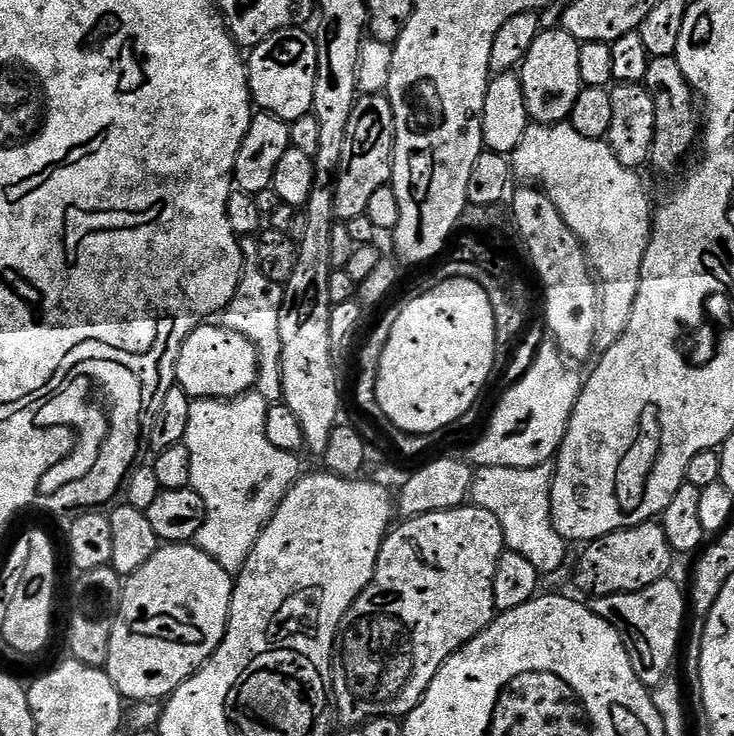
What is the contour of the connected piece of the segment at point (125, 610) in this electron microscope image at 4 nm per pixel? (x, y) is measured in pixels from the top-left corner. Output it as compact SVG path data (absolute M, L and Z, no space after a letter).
M192 542L187 544L164 544L163 546L157 547L154 555L152 555L133 576L127 577L127 579L123 581L122 591L120 593L120 609L116 612L116 621L112 627L112 633L110 634L110 658L106 665L106 671L125 701L163 701L172 695L172 691L175 690L178 685L182 682L186 682L186 678L193 676L196 673L196 669L201 668L201 666L209 660L214 654L214 650L222 642L222 638L228 629L228 615L230 614L230 606L232 605L233 583L233 573L228 572L222 566L218 566L218 562L214 562L214 558L210 558Z

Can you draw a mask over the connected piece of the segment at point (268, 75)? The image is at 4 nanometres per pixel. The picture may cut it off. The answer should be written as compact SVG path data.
M293 26L283 28L267 36L261 44L256 45L247 53L248 89L252 92L252 103L261 112L269 112L286 121L297 120L309 115L314 102L314 82L318 66L318 50L316 37L307 27Z

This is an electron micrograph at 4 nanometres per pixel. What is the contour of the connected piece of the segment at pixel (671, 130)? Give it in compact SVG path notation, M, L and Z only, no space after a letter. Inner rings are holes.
M657 56L650 62L650 70L646 70L643 83L648 93L654 98L654 144L652 146L651 167L660 172L672 172L680 164L680 159L698 140L698 116L692 113L694 93L686 82L675 56Z

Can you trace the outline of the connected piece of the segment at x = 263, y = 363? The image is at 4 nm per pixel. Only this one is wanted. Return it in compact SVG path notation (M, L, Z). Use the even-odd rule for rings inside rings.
M248 266L240 277L240 285L234 298L222 313L224 327L242 334L256 351L256 386L254 391L266 398L268 405L283 401L282 390L282 334L278 330L278 318L282 310L284 289L281 284L266 278L258 266Z

